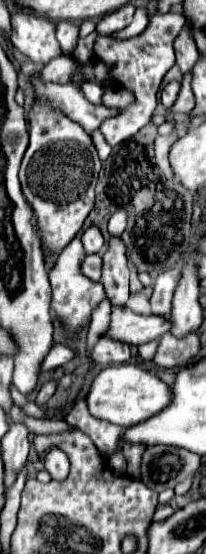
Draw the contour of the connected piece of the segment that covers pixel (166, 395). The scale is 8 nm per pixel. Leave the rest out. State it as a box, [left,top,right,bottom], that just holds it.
[86,364,172,426]

